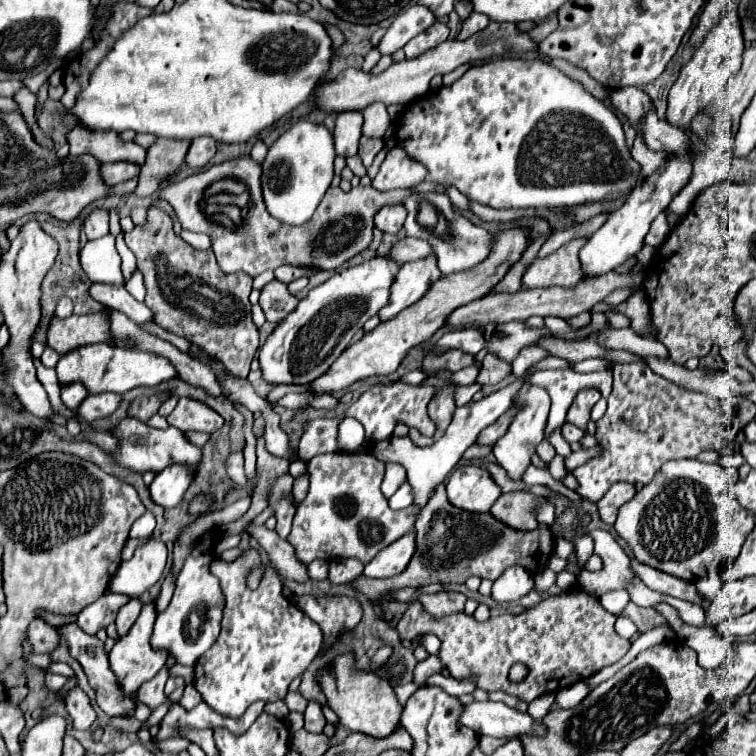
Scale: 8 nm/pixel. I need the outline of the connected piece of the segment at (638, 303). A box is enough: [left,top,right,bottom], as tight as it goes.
[591,290,657,338]

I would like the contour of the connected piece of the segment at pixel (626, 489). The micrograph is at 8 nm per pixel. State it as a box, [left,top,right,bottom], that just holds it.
[597,481,637,525]

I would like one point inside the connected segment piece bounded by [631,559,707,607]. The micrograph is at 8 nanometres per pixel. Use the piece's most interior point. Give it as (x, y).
(669, 584)

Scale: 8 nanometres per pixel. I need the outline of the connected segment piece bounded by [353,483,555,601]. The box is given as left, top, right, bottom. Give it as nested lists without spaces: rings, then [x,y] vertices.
[[[445,483],[435,487],[427,507],[423,507],[417,517],[415,529],[417,551],[403,573],[391,579],[371,579],[361,575],[353,581],[353,589],[363,593],[369,601],[377,601],[385,593],[403,587],[421,587],[429,583],[465,583],[469,577],[495,581],[507,567],[513,565],[521,565],[535,575],[539,569],[545,569],[555,547],[549,525],[539,525],[535,531],[515,531],[513,527],[499,523],[499,519],[495,519],[491,513],[469,513],[457,509],[445,495]]]

